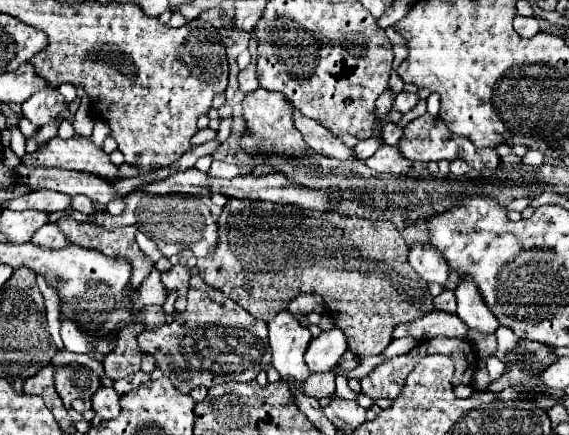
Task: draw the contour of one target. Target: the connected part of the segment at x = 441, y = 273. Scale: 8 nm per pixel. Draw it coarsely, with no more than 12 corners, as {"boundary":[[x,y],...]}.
{"boundary":[[414,244],[408,262],[422,280],[446,284],[446,260]]}

